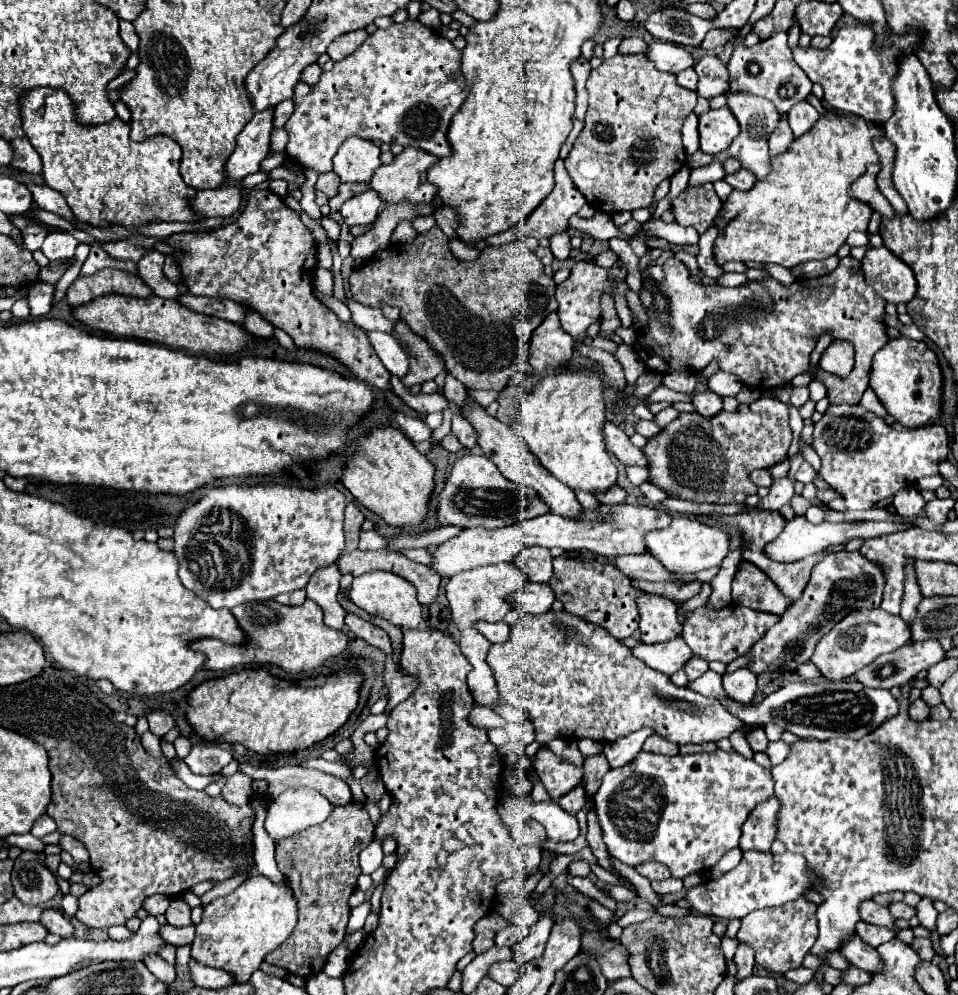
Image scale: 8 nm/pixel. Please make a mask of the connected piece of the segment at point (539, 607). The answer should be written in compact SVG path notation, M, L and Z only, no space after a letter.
M529 582L525 584L525 588L521 588L521 592L513 594L513 606L519 614L547 612L553 602L555 602L555 592L547 582Z

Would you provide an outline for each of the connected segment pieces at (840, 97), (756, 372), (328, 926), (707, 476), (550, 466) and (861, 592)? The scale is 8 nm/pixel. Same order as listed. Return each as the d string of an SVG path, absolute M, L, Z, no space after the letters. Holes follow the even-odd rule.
M859 22L843 26L833 38L831 46L825 50L815 48L795 48L793 58L805 70L811 82L819 82L825 90L825 100L837 108L855 112L865 120L887 122L893 114L893 94L891 94L891 76L895 76L895 58L905 52L913 52L913 44L917 44L917 34L907 32L903 36L893 34L891 44L887 44L881 52L873 50L873 30L869 26L861 26Z
M845 256L831 274L813 280L799 278L789 286L775 278L763 282L751 280L737 288L697 284L691 280L689 268L677 258L669 258L663 270L665 280L659 288L671 306L671 324L667 328L653 316L651 294L645 288L641 290L641 302L649 312L649 328L639 336L635 350L649 370L661 374L701 370L717 358L723 372L737 376L745 386L759 388L761 392L785 386L797 374L811 372L813 380L825 384L829 404L859 404L869 386L871 360L889 342L883 320L885 300L867 286L859 260ZM823 334L855 346L855 366L847 378L839 378L837 374L825 372L819 364L811 364L809 356Z
M349 802L347 806L333 808L325 822L291 836L275 850L277 866L297 896L299 922L291 936L265 956L265 962L281 966L301 978L315 976L323 970L331 950L343 942L349 920L347 898L355 890L361 874L359 852L371 844L373 828L365 806L361 802Z
M767 394L751 404L739 404L735 412L723 410L711 418L699 416L699 412L679 414L657 436L651 436L641 452L647 458L649 482L661 488L667 496L695 504L745 504L747 496L757 494L757 486L749 480L749 472L757 468L771 468L773 464L787 460L791 442L793 432L789 426L789 406Z
M593 370L561 372L545 376L527 402L519 408L521 414L513 422L513 430L523 436L535 458L563 484L575 490L591 494L607 492L617 484L617 468L611 462L601 436L601 424L605 422L603 404L603 380Z
M835 552L823 562L813 568L809 588L805 588L805 596L797 600L797 604L789 606L787 612L781 616L781 620L769 628L769 632L753 646L749 654L733 660L733 664L727 666L727 672L733 672L737 668L751 668L755 674L777 670L787 672L795 670L797 664L803 664L811 658L813 648L817 640L829 632L837 622L841 622L849 612L859 608L877 608L881 604L881 596L885 590L885 570L867 560L861 552Z

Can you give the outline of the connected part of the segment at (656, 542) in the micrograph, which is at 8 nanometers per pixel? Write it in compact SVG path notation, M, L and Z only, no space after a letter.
M685 514L675 516L667 528L647 532L643 540L649 554L657 558L665 570L675 574L693 574L707 568L717 568L729 552L729 536L721 528L707 526L699 522L699 518Z

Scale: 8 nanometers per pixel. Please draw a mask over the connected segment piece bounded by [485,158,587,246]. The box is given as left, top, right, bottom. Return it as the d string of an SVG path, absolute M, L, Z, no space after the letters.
M559 158L555 162L555 188L553 192L531 212L531 216L515 226L511 226L509 230L505 232L499 232L495 236L487 236L485 238L485 244L493 244L493 246L499 246L499 244L507 244L507 242L513 242L513 240L519 240L519 238L527 238L527 236L535 236L535 238L551 238L555 234L561 234L569 228L569 218L575 216L583 206L587 204L585 196L575 188L573 180L569 178L565 166L563 166L563 160Z

